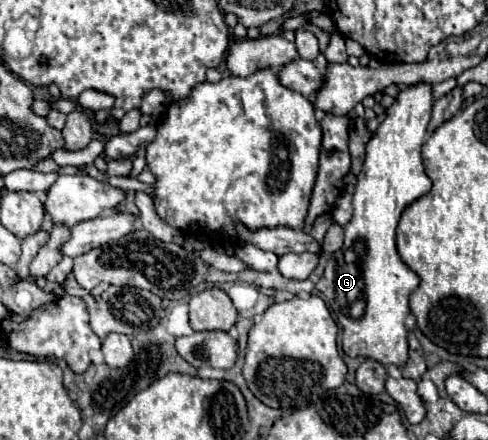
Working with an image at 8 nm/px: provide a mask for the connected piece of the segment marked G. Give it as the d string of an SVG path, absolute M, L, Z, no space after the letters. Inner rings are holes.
M417 83L397 95L393 107L387 109L385 121L375 131L375 137L367 143L367 157L361 173L357 175L357 189L353 195L353 217L345 231L343 247L327 261L323 277L317 281L317 291L329 303L333 317L337 317L343 327L343 351L349 357L367 357L385 367L397 365L403 367L409 359L407 327L405 319L409 315L409 295L421 283L419 275L411 271L399 257L395 243L395 229L401 219L401 213L415 203L419 197L431 191L431 179L427 177L421 161L421 145L427 137L427 123L431 117L433 97L429 83Z

